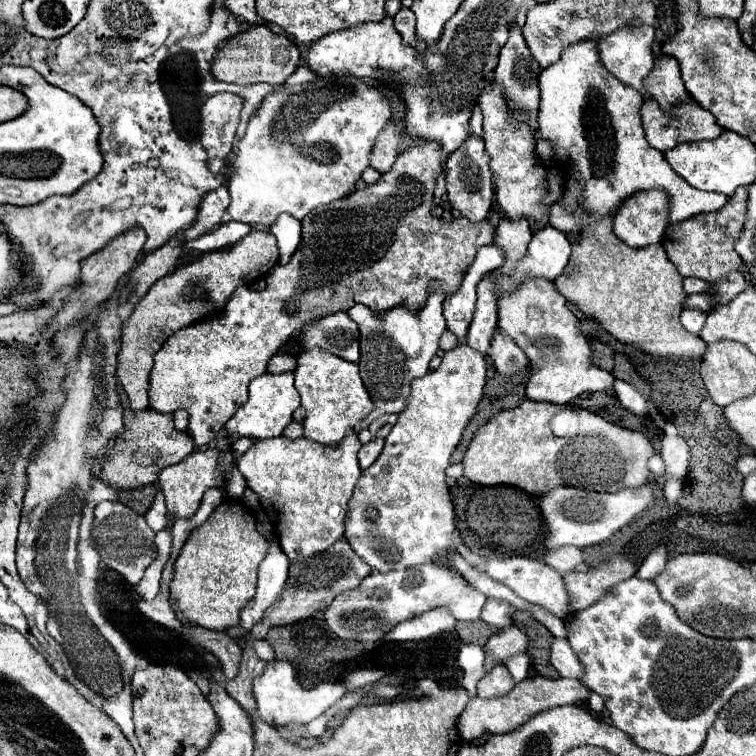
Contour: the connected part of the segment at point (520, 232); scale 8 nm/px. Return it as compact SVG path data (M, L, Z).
M502 216L500 224L496 228L496 234L494 234L494 242L498 244L498 248L504 248L506 260L500 268L496 268L492 272L502 274L502 276L512 274L516 264L526 256L530 240L532 240L532 228L526 218L510 220L510 218Z

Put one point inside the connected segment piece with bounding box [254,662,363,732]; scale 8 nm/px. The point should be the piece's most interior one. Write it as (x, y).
(280, 698)

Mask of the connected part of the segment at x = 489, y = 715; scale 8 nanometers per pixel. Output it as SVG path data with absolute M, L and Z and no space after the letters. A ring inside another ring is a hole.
M530 676L522 682L518 682L508 694L498 696L498 698L474 698L470 700L470 704L466 706L466 710L460 716L460 736L466 742L472 742L480 736L490 734L504 734L510 730L516 730L518 726L522 726L526 720L530 720L532 716L536 716L538 712L546 710L546 708L554 708L554 706L564 706L564 704L578 704L582 700L588 700L588 688L584 688L584 684L580 684L578 680L572 678L558 678L558 680L550 680L544 676Z

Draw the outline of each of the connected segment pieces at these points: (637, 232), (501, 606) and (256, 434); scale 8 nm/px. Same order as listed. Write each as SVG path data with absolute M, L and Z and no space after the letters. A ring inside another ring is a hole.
M664 190L636 192L614 214L614 234L630 248L644 248L662 242L668 226L670 200Z
M486 600L484 608L482 608L482 620L496 630L504 630L504 628L512 626L512 614L514 612L516 612L516 608L510 606L508 602Z
M266 372L250 382L250 396L248 396L246 404L242 404L242 408L238 408L236 414L224 426L226 438L228 438L228 442L242 438L242 436L256 438L256 440L276 438L292 422L292 412L298 406L300 406L300 396L294 388L294 374L292 372L284 372L284 374Z

